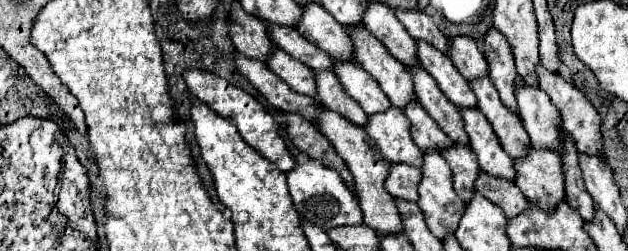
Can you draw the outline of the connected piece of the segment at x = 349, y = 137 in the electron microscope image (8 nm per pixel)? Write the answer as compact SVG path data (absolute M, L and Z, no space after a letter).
M323 109L319 115L319 131L331 141L331 145L335 147L335 151L339 153L339 157L345 159L349 171L355 177L355 185L357 185L357 201L361 205L361 211L365 215L365 225L373 227L375 231L379 231L381 235L391 235L391 231L395 233L403 233L403 221L399 219L399 209L395 207L395 199L389 195L389 191L383 187L385 179L387 179L387 171L391 167L389 159L385 159L379 149L375 147L375 143L371 143L371 137L365 133L363 127L357 127L353 123L349 123L347 119L339 117L335 111Z

